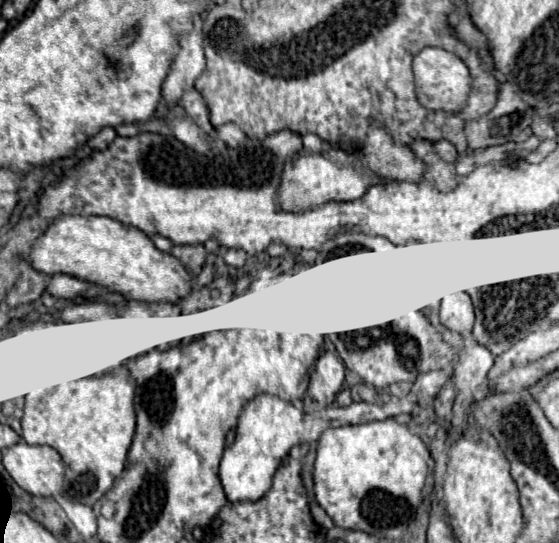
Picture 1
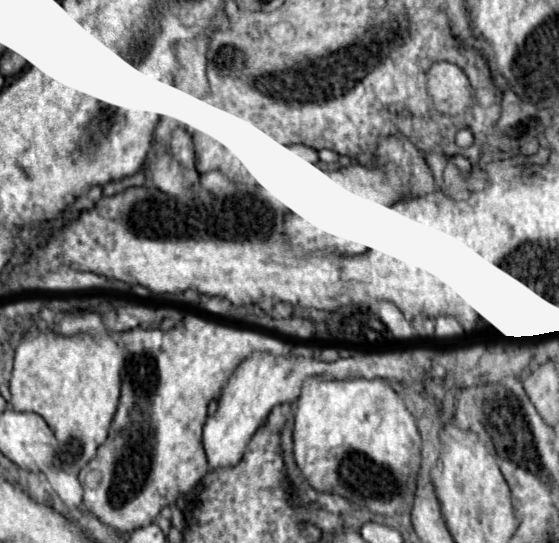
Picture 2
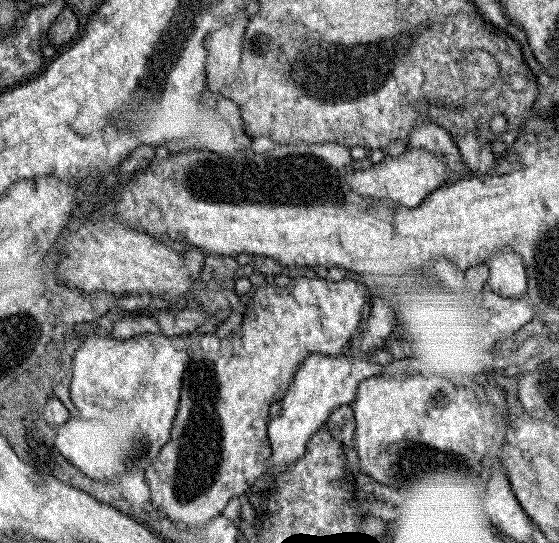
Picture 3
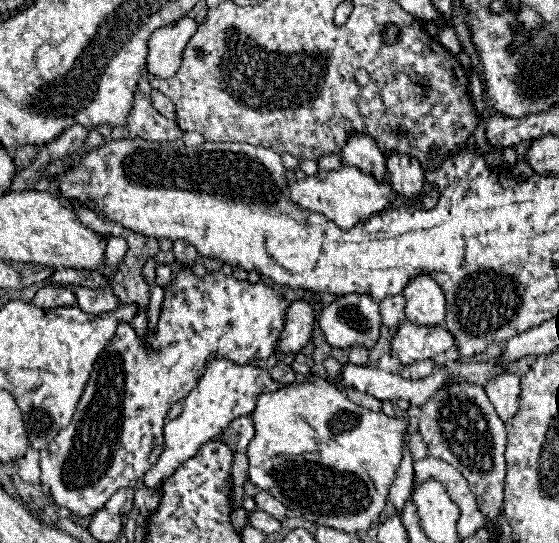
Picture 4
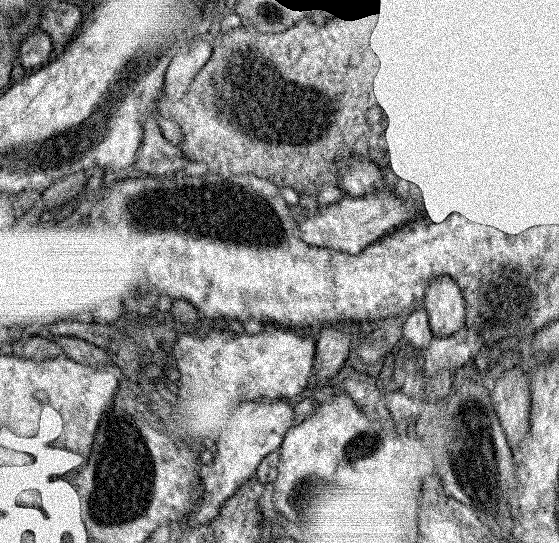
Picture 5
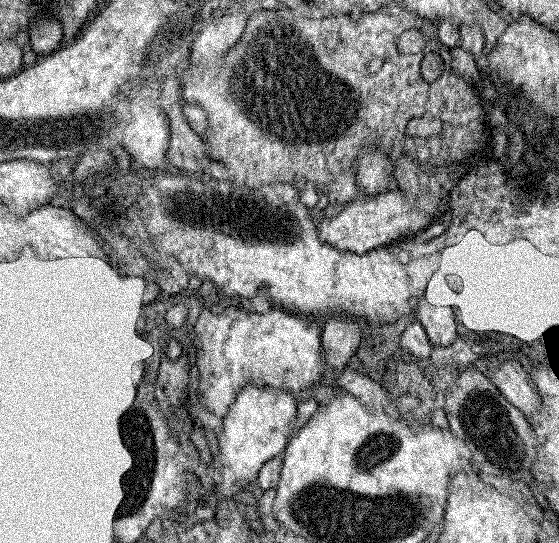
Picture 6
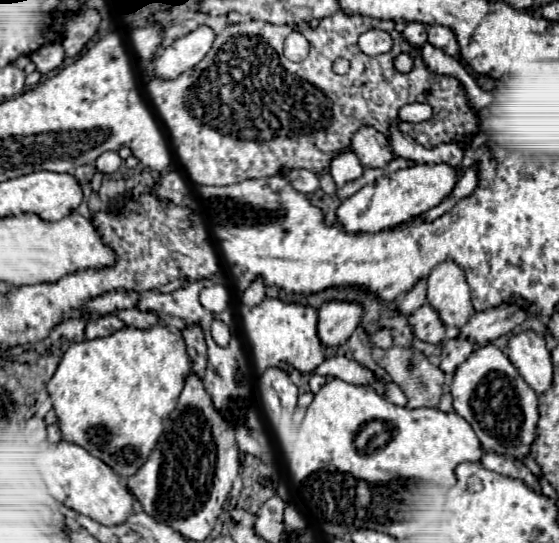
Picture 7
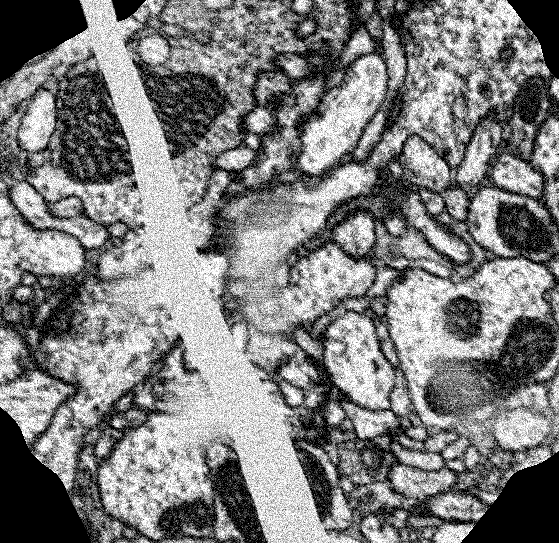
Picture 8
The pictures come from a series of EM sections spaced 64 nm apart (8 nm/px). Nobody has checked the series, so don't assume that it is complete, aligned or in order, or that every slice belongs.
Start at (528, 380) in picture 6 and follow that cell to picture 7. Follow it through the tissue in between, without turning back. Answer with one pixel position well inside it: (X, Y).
(529, 353)

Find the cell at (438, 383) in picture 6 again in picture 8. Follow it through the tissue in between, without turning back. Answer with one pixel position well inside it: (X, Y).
(457, 202)

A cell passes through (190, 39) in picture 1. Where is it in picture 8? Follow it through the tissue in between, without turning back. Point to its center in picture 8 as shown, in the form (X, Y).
(39, 124)

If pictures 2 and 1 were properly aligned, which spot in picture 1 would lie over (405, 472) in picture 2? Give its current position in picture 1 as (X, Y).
(420, 496)

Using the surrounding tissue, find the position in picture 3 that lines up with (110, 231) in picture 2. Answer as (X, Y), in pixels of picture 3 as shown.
(165, 191)

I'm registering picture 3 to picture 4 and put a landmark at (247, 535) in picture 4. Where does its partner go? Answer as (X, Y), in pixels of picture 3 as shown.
(364, 526)

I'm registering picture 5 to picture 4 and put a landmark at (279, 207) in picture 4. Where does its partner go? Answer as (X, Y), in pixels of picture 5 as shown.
(284, 249)

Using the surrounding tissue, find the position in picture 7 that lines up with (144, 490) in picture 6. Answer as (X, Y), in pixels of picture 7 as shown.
(209, 486)

